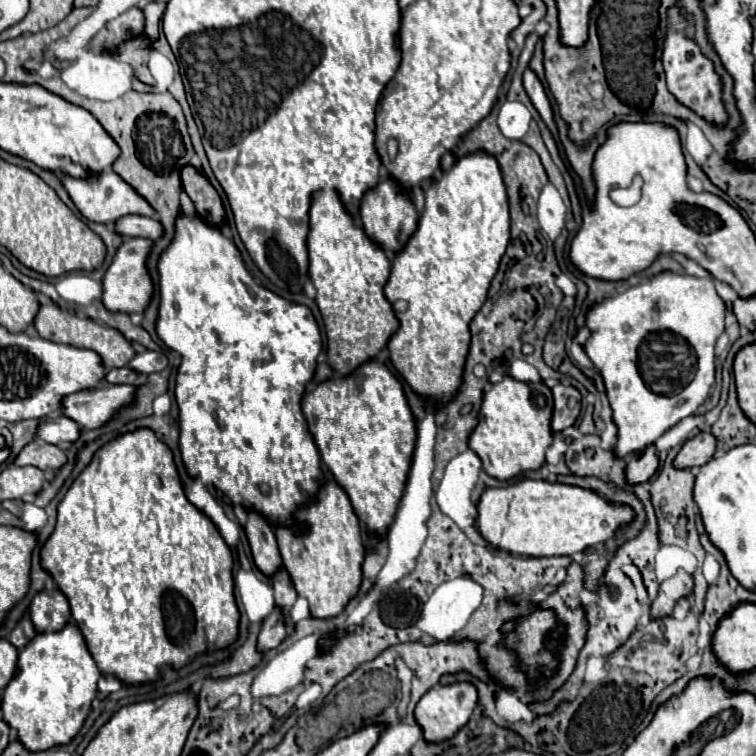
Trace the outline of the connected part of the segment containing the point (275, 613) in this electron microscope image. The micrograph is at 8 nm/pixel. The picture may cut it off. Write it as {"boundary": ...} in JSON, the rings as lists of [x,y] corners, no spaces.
{"boundary":[[[278,608],[272,610],[272,614],[262,622],[262,628],[260,628],[260,634],[258,634],[258,650],[260,652],[266,652],[266,650],[272,650],[276,648],[284,638],[286,638],[286,626],[284,626],[284,620],[282,620],[282,614]]]}

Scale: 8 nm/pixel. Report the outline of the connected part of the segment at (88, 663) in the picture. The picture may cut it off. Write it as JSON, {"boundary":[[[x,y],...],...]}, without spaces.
{"boundary":[[[66,624],[60,632],[36,634],[20,652],[16,674],[2,692],[2,720],[16,730],[18,740],[30,752],[64,746],[80,732],[100,676],[78,626]]]}

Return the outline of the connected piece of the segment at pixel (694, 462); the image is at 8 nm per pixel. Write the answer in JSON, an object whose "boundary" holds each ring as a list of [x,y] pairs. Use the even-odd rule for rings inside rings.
{"boundary":[[[700,432],[698,436],[686,440],[682,450],[678,452],[674,466],[678,468],[692,468],[704,466],[716,452],[716,438],[710,432]]]}

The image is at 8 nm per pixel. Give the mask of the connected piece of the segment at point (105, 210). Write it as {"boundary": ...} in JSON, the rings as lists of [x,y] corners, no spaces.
{"boundary":[[[104,170],[98,176],[86,178],[86,180],[76,180],[70,176],[62,176],[62,184],[68,190],[72,202],[76,204],[76,208],[80,210],[80,214],[90,220],[90,222],[98,222],[98,224],[110,224],[116,222],[122,216],[128,214],[140,214],[140,216],[156,216],[156,210],[148,204],[146,198],[142,198],[128,182],[124,182],[114,170]]]}

